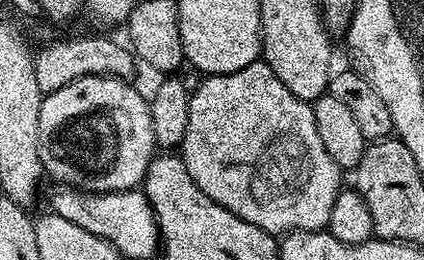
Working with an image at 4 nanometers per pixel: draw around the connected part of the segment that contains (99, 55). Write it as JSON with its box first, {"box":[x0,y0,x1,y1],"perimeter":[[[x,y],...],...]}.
{"box":[33,37,136,95],"perimeter":[[[66,37],[63,41],[54,41],[33,54],[36,87],[45,95],[68,87],[68,83],[81,77],[133,78],[136,58],[123,42],[122,45],[110,37]]]}

